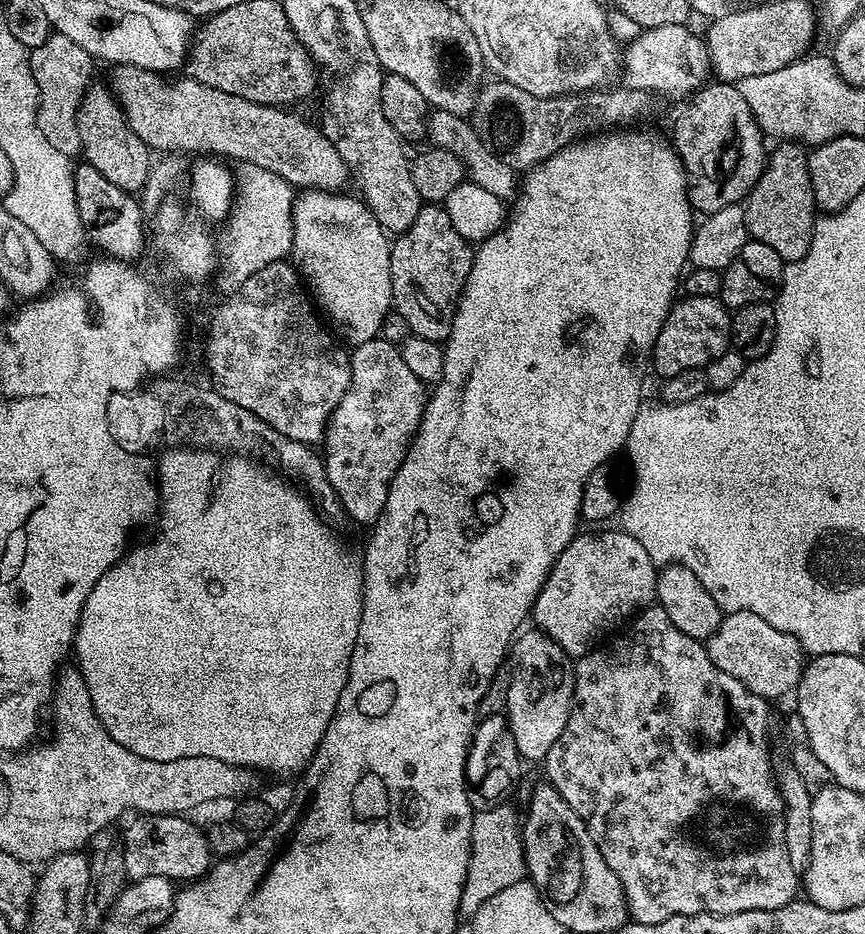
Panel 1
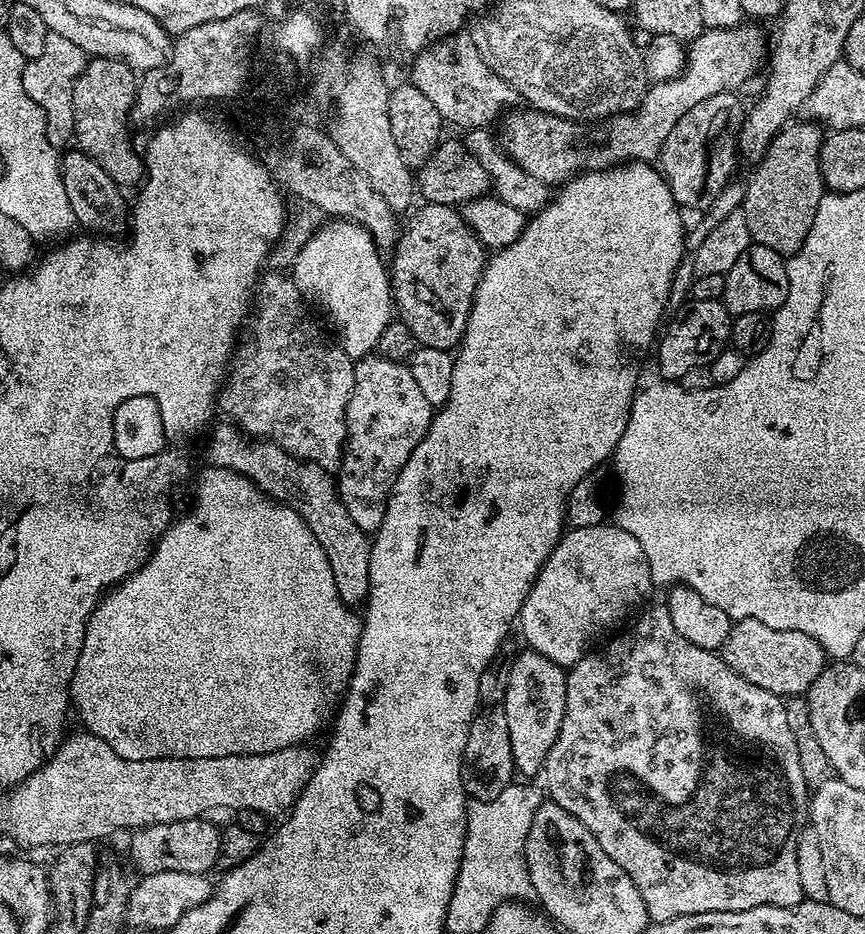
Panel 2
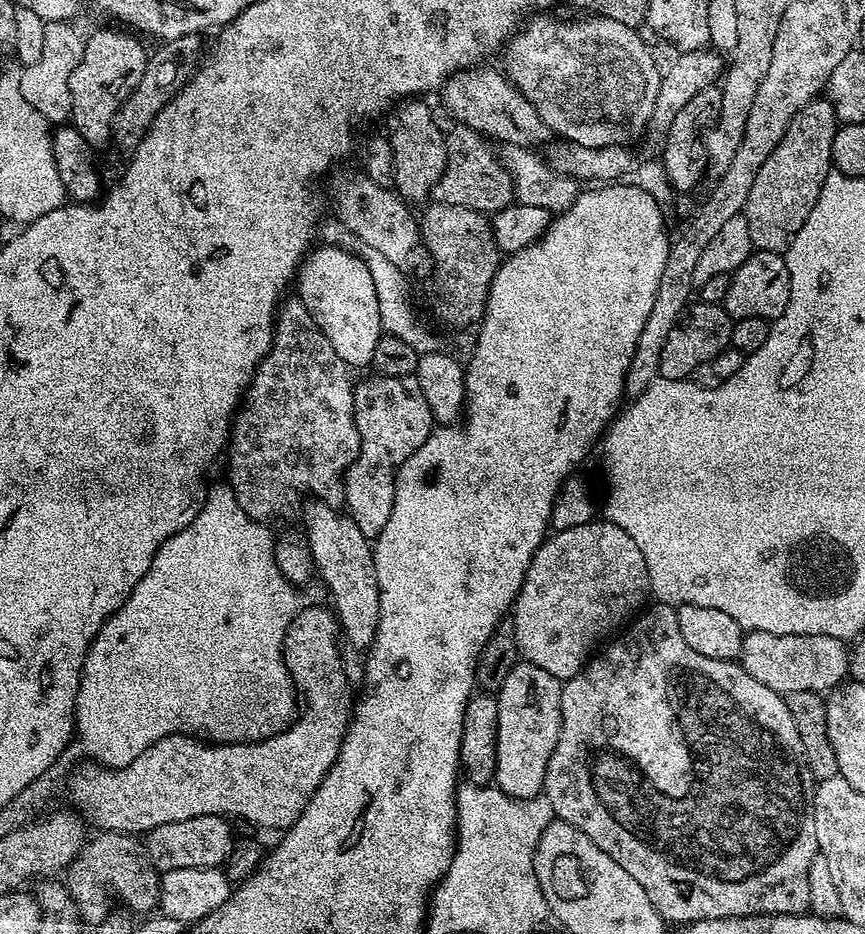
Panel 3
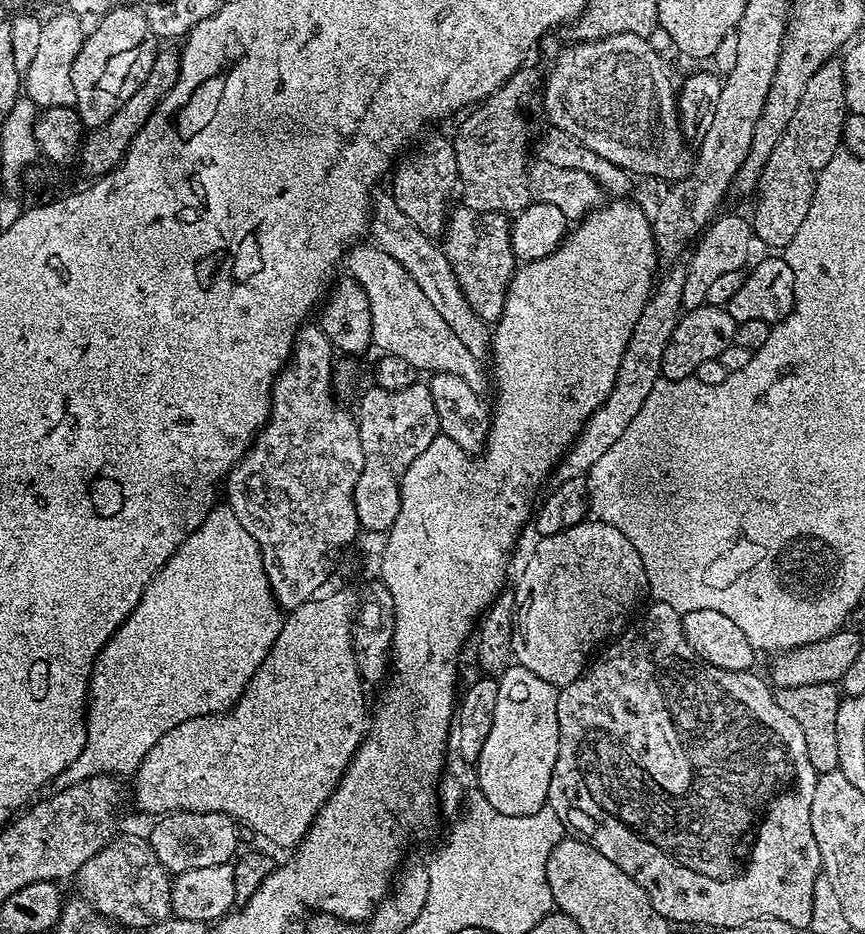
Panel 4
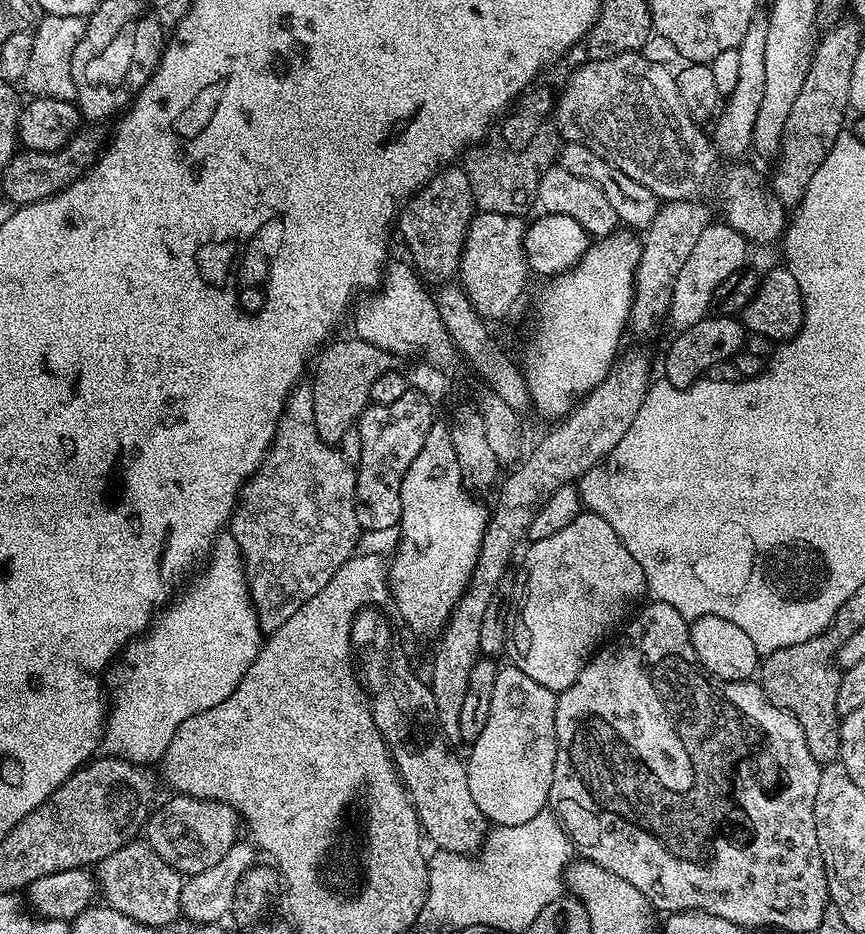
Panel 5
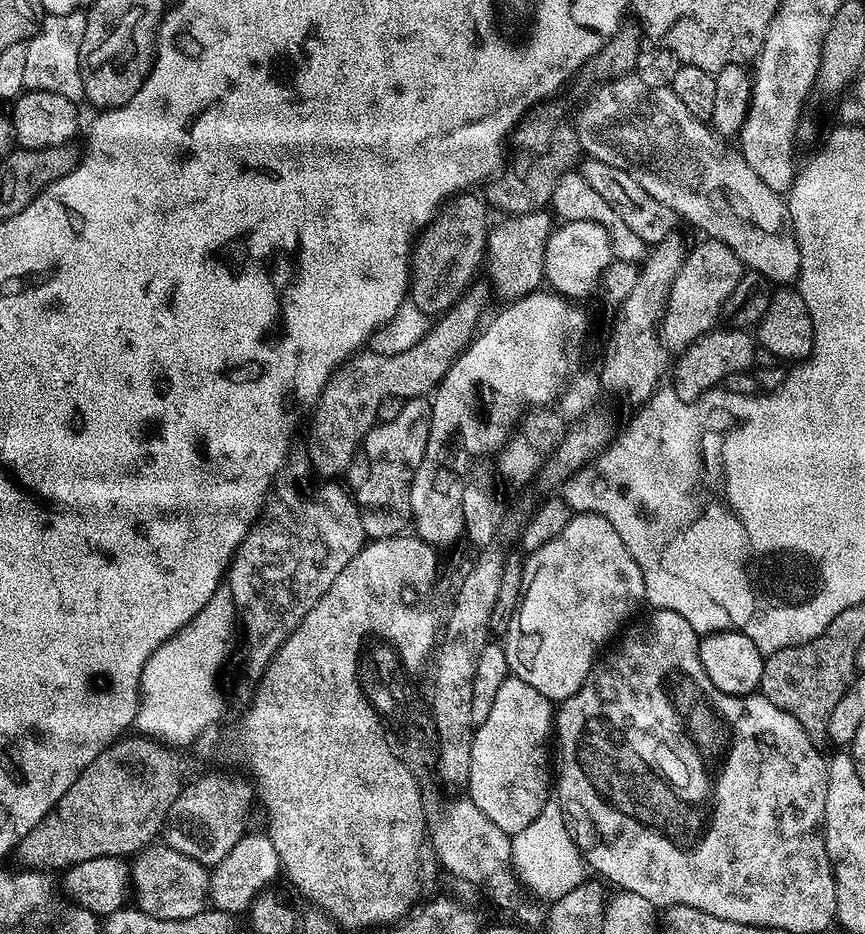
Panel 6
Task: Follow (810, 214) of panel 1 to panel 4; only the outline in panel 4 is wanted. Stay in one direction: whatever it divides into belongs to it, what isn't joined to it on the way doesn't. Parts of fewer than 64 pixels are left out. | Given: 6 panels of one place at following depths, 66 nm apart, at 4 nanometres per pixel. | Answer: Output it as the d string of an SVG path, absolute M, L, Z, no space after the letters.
M839 59L828 60L806 85L801 102L786 126L780 141L774 146L762 170L754 193L756 209L750 215L755 239L769 244L769 249L783 250L798 234L816 193L816 177L834 158L842 144L844 118L848 103L844 93L844 66Z

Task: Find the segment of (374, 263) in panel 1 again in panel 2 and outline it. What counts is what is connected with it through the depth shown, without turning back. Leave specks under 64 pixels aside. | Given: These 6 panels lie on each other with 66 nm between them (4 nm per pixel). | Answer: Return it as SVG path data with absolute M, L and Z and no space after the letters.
M329 219L308 237L292 263L290 277L309 301L317 300L336 327L335 339L353 358L377 351L377 344L388 323L394 319L392 282L386 260L372 235L352 220Z

